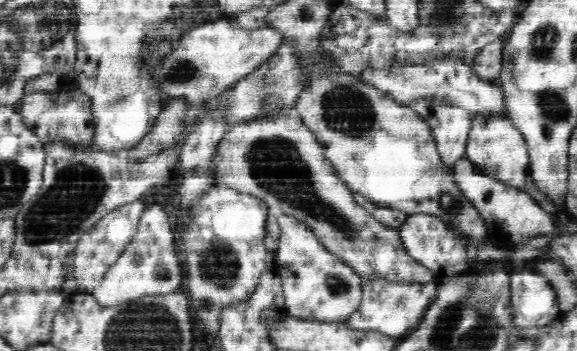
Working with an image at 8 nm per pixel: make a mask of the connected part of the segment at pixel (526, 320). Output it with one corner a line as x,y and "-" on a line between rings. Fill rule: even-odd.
532,264
511,274
510,305
516,331
539,329
557,320
561,312
555,290
543,274
535,272

